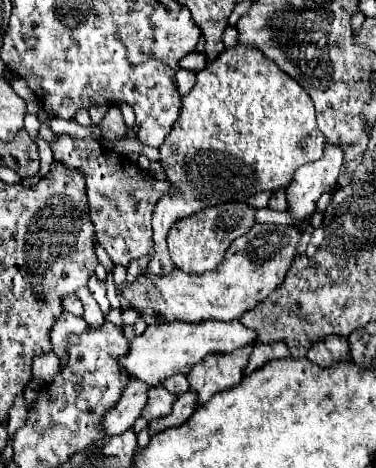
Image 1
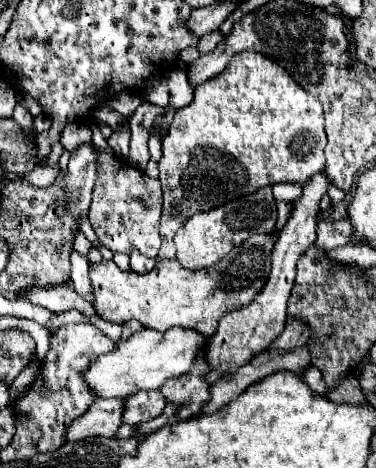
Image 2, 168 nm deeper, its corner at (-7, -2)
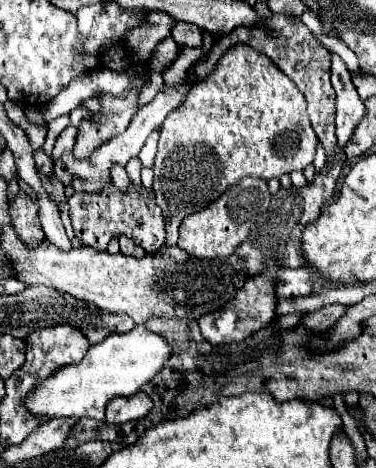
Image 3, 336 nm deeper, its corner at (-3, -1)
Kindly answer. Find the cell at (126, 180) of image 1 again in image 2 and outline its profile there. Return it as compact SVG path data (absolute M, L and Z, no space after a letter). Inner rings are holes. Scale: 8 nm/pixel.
M94 146L94 152L96 152L98 178L96 178L92 204L90 204L90 212L88 214L90 214L90 224L92 224L100 244L110 248L112 252L132 254L132 250L138 250L140 254L144 254L148 258L156 258L158 248L160 248L160 238L156 238L156 234L158 234L160 210L162 210L162 184L160 184L160 180L150 178L142 170L130 166L128 160L118 158L114 154L108 154L108 152L104 152L104 150L96 148L96 146Z

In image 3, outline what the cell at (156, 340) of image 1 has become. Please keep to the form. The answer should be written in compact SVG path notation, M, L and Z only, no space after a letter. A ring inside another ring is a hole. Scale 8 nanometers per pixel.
M136 325L128 333L112 333L102 343L92 345L80 363L58 367L48 379L36 383L36 387L24 399L24 407L30 415L40 419L40 423L60 417L90 417L104 421L106 403L118 395L136 393L162 369L170 355L172 347L166 343L166 339L150 333L144 325Z

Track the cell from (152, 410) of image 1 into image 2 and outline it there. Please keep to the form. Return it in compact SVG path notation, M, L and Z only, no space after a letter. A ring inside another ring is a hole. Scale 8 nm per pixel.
M136 392L136 396L128 396L126 410L124 410L124 422L126 424L140 424L148 422L162 414L166 406L166 398L162 392Z

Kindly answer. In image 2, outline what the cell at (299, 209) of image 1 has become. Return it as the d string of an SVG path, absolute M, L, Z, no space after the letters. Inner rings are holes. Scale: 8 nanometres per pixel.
M324 170L318 172L316 176L312 176L312 180L308 180L308 184L302 186L302 196L292 202L294 208L290 212L290 218L288 218L286 226L280 230L278 240L274 244L272 270L270 270L266 286L260 290L260 294L248 306L228 312L220 320L216 334L208 340L206 362L212 370L224 370L224 374L236 372L238 368L248 364L248 360L252 360L254 356L264 352L270 346L270 342L274 342L276 336L280 336L280 332L284 330L286 304L288 304L290 290L292 290L294 278L296 278L296 260L316 242L320 200L328 192L330 186L332 186L332 180L328 180L328 174Z

